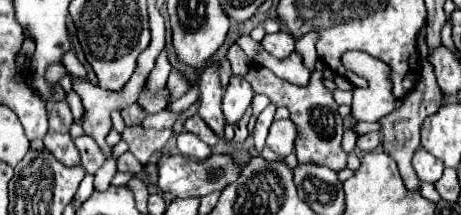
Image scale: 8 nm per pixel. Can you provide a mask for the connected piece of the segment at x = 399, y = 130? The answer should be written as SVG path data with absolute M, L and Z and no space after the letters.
M423 58L421 60L421 74L419 74L419 80L417 80L413 92L409 92L407 98L403 98L401 108L393 110L391 114L387 114L379 120L381 132L383 132L383 148L397 162L399 172L403 174L403 182L407 184L409 190L415 190L419 186L417 174L411 166L411 158L413 158L415 150L421 146L421 124L427 116L431 116L435 110L439 110L439 106L441 106L441 96L439 96L439 86L435 80L433 64L429 62L429 58Z

